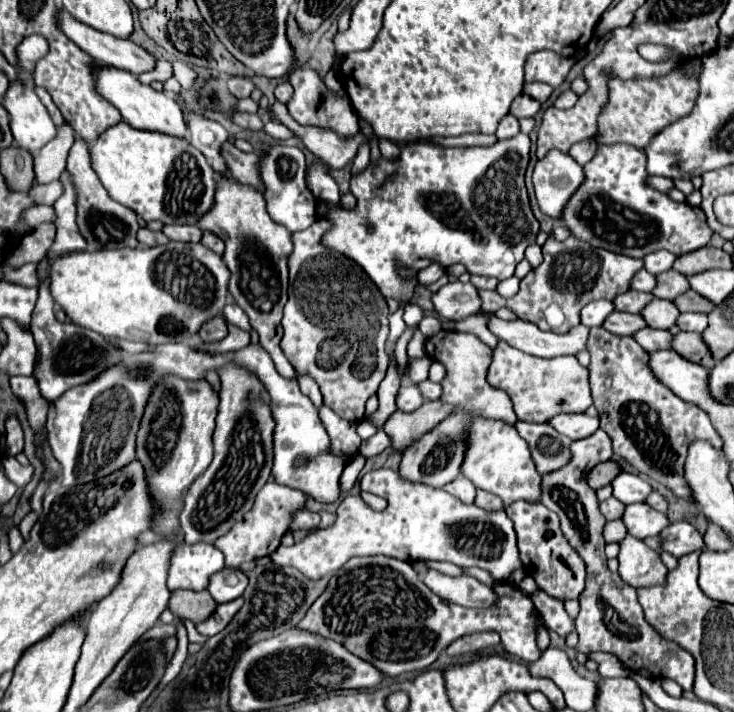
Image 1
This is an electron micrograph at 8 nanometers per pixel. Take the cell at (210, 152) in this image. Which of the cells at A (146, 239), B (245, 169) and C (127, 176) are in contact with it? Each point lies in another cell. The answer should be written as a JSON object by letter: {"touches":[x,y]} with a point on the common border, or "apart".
{"A":"apart","B":{"touches":[222,157]},"C":{"touches":[203,154]}}

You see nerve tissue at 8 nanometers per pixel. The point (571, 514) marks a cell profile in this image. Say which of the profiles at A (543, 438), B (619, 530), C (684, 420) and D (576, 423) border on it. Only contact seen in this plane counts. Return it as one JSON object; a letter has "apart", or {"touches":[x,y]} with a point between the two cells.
{"A":{"touches":[565,464]},"B":{"touches":[603,534]},"C":{"touches":[609,437]},"D":{"touches":[587,436]}}

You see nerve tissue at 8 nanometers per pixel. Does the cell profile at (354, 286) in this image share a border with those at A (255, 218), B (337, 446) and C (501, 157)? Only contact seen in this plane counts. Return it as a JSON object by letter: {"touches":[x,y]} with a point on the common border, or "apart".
{"A":{"touches":[283,310]},"B":{"touches":[337,414]},"C":{"touches":[350,259]}}

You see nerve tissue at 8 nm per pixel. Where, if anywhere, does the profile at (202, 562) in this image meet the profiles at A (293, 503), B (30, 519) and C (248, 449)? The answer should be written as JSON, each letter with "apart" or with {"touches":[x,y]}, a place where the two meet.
{"A":{"touches":[221,553]},"B":"apart","C":{"touches":[197,542]}}

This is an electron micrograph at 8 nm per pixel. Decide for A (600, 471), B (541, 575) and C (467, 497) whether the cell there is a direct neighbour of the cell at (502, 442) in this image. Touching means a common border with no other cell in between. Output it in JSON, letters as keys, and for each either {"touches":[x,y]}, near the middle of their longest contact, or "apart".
{"A":"apart","B":{"touches":[524,500]},"C":{"touches":[469,480]}}

